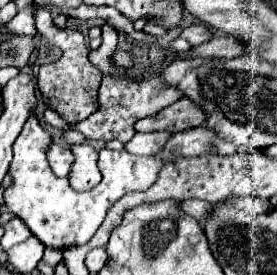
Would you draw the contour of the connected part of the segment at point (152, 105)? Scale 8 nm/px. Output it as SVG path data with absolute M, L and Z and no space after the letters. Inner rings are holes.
M104 24L100 38L102 38L100 48L90 52L90 62L104 74L100 90L98 90L98 110L94 114L90 114L86 120L72 124L72 128L78 132L82 132L88 140L104 140L106 142L106 140L116 138L120 142L128 142L136 134L136 130L134 130L136 120L146 118L146 116L154 116L162 108L174 104L176 100L182 98L182 92L176 90L176 88L166 86L158 78L148 78L142 84L130 84L130 82L126 82L122 76L118 76L116 72L112 72L112 64L110 64L110 56L114 54L116 44L118 44L116 30L112 26L108 26L108 24Z

